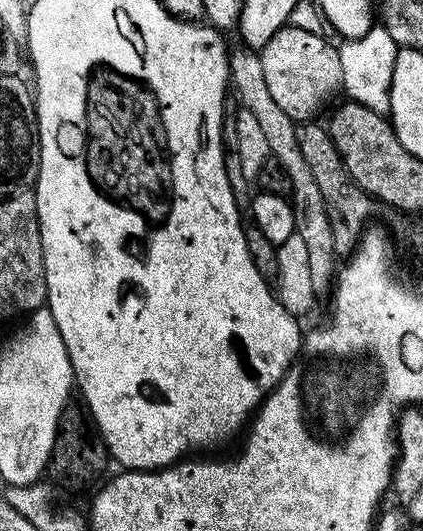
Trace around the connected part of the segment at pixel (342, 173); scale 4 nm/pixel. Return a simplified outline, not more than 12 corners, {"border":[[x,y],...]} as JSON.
{"border":[[299,122],[338,254],[357,248],[376,203],[350,180],[329,130]]}

